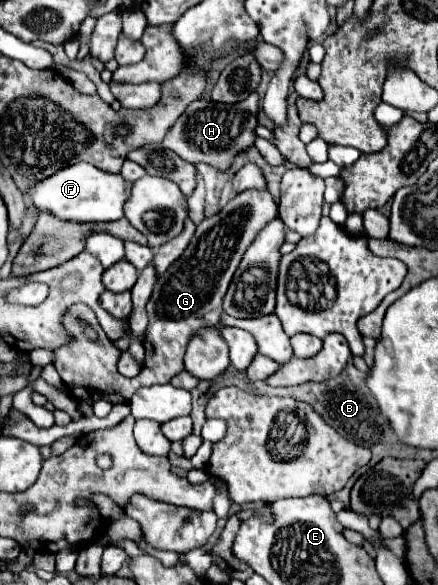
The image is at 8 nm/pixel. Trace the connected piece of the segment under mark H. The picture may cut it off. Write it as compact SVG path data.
M251 93L245 101L235 105L215 103L211 99L197 99L193 101L183 115L175 121L175 125L167 131L163 139L163 147L175 151L187 163L205 161L213 167L227 169L237 151L247 149L255 141L255 127L257 127L257 93Z

